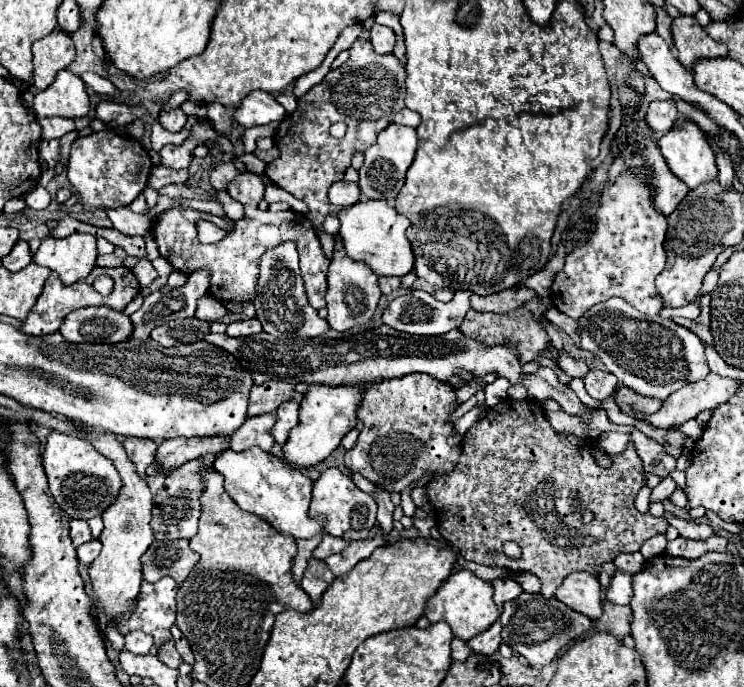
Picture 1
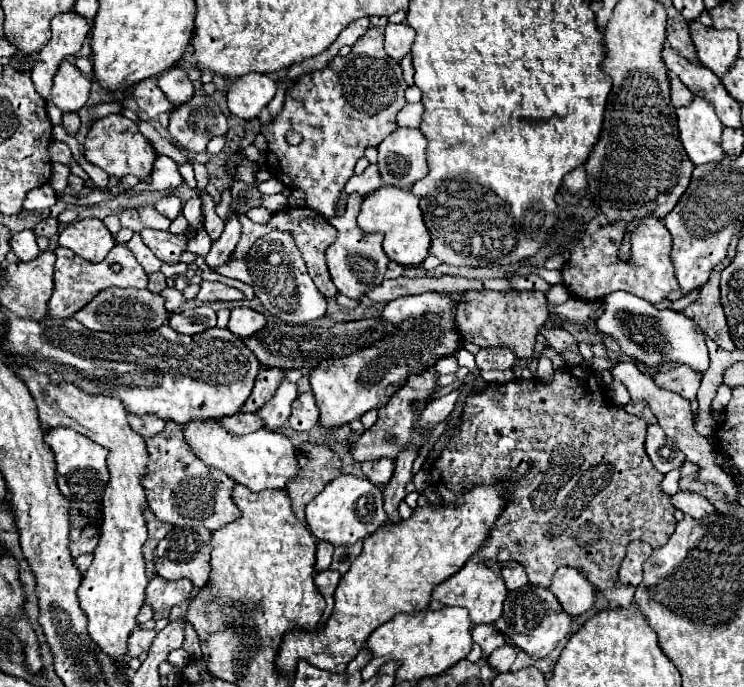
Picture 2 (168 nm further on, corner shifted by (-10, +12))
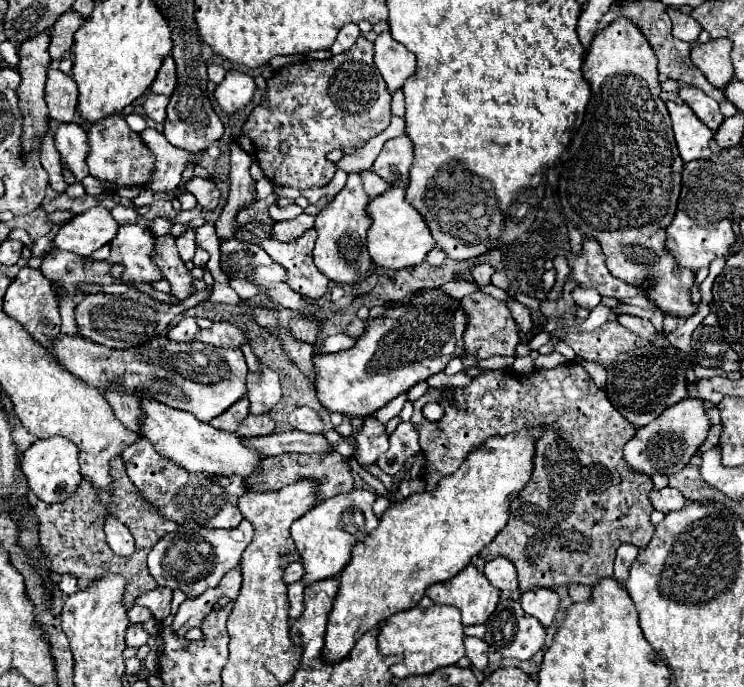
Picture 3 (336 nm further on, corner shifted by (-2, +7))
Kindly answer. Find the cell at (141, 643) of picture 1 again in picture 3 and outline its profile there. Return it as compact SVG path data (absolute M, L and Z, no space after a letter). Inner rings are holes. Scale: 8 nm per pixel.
M134 605L134 607L128 609L128 619L130 619L130 623L146 623L146 621L152 619L152 613L146 607Z

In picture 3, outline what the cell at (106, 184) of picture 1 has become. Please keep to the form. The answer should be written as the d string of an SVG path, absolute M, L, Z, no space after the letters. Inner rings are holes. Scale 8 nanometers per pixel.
M110 115L94 123L88 131L90 139L90 155L88 155L88 169L90 175L114 183L118 187L142 187L148 185L150 175L154 171L154 153L144 145L140 133L132 131L122 115Z

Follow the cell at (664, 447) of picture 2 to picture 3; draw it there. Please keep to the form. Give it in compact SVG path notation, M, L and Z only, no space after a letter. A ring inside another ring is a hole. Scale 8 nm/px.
M686 397L684 401L672 405L672 409L666 409L656 421L652 421L646 427L640 427L636 435L626 443L624 447L624 459L628 465L640 473L654 475L672 475L678 473L688 465L692 455L700 449L704 443L708 431L710 431L710 419L704 411L704 401L696 397Z

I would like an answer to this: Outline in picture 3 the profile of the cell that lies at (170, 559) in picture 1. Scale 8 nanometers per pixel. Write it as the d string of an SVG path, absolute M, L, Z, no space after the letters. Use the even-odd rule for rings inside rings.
M242 519L242 523L234 529L198 529L194 533L168 533L152 547L148 555L150 575L158 581L158 585L180 589L188 599L196 599L206 589L216 587L222 575L240 563L240 553L248 547L252 535L254 529L246 519Z

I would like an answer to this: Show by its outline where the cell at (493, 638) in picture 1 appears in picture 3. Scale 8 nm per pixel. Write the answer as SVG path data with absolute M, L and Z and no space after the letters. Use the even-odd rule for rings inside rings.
M466 637L464 647L466 647L466 657L470 659L472 667L482 671L488 665L488 645L486 645L486 641L478 639L478 637Z

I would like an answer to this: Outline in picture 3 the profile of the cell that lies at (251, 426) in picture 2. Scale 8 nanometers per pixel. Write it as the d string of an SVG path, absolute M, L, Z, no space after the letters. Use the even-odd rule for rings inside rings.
M270 413L266 415L248 415L240 427L238 427L238 435L240 437L260 437L260 435L270 435L274 433L274 419Z

